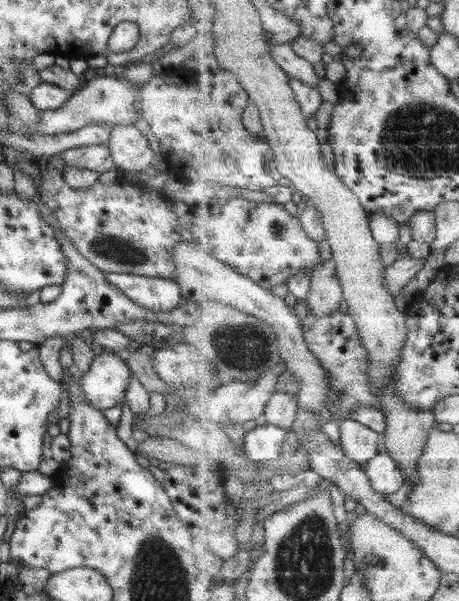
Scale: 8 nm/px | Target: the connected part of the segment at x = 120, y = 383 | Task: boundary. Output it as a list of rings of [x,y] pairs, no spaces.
[[[102,352],[92,359],[89,370],[78,375],[85,401],[100,412],[119,404],[124,398],[130,373],[124,357]]]

